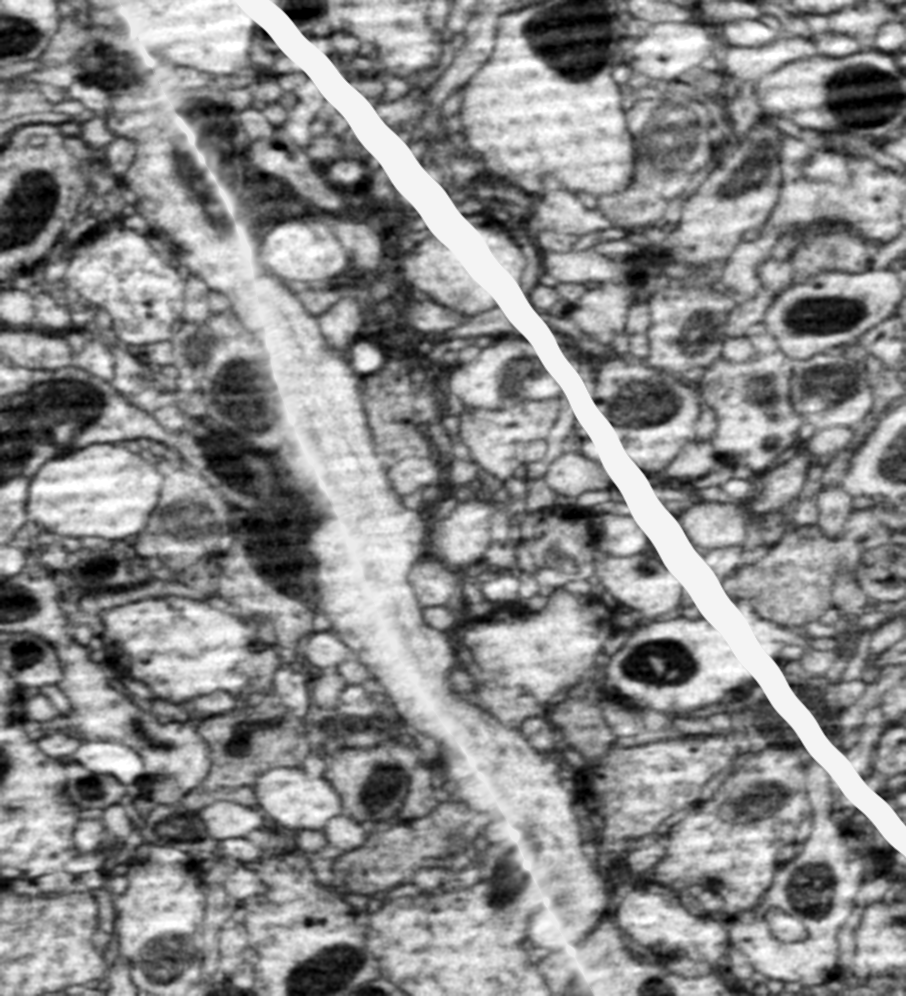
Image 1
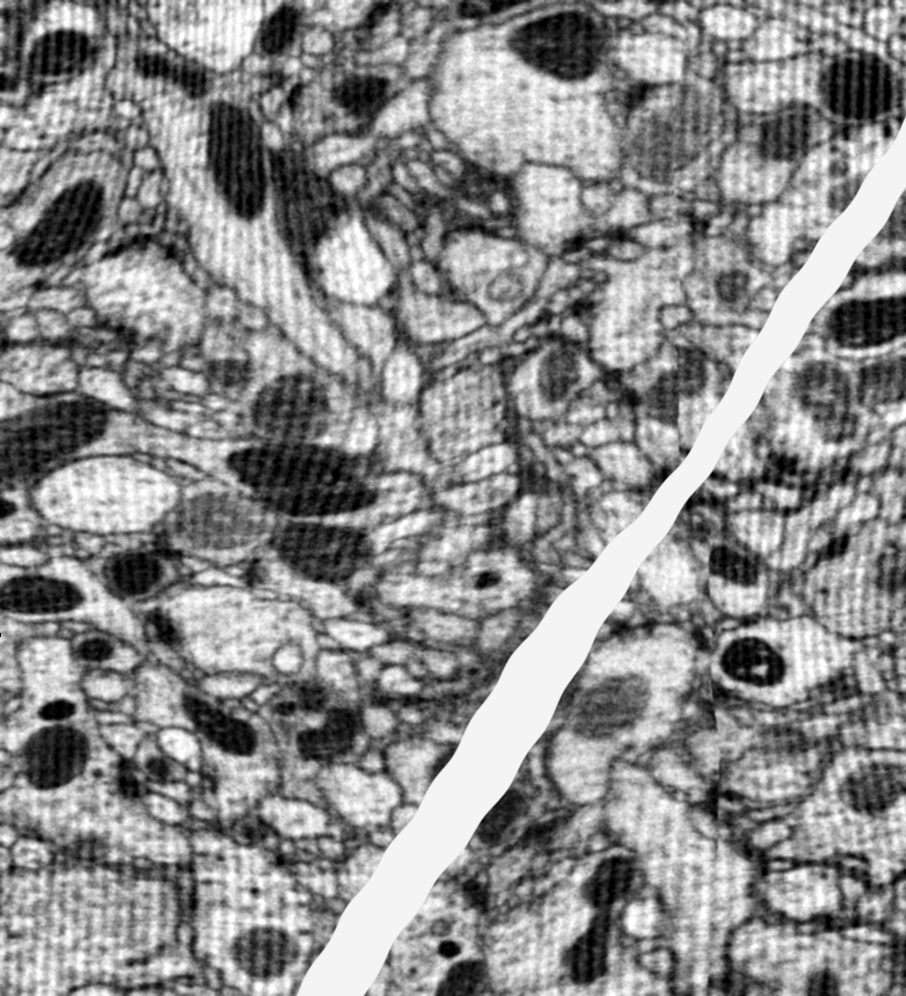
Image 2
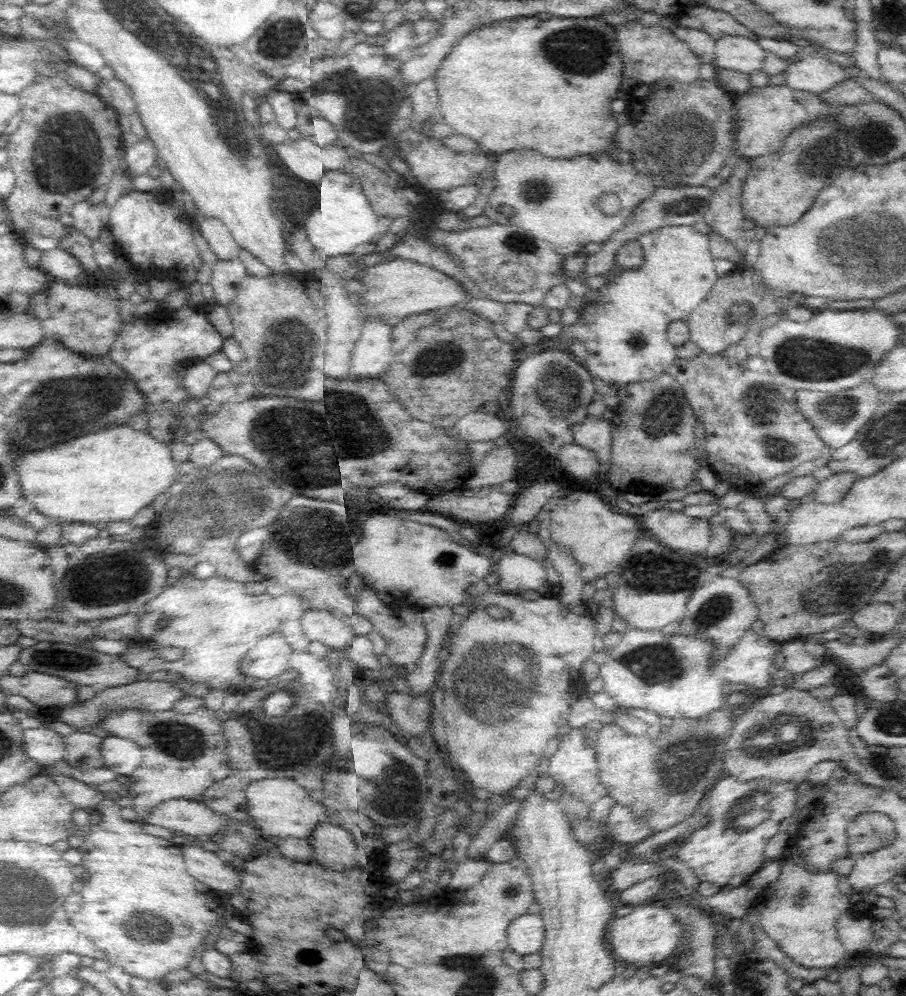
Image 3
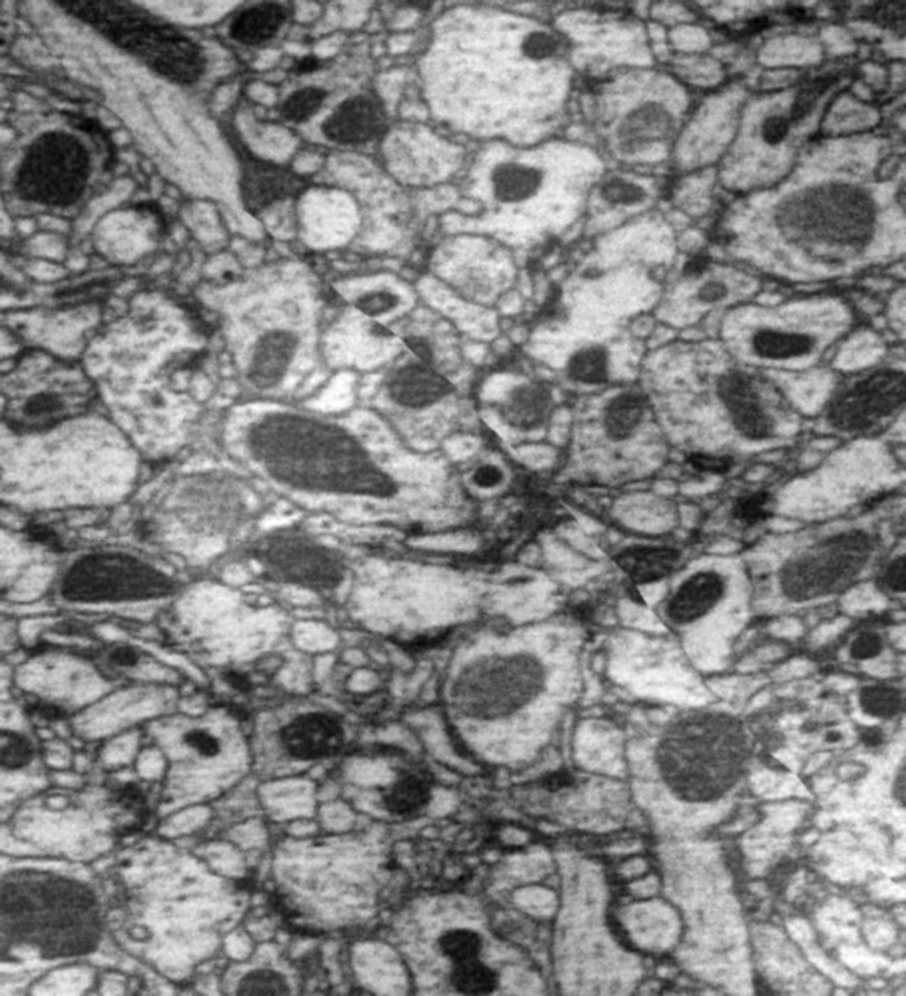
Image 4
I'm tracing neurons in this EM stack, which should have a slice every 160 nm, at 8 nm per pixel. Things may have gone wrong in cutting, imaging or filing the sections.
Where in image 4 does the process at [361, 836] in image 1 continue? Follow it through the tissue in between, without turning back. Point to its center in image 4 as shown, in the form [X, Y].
[337, 816]

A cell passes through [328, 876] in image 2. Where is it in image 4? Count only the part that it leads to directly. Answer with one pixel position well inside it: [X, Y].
[223, 857]

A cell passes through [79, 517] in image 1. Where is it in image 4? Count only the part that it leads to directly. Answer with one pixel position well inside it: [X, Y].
[85, 462]

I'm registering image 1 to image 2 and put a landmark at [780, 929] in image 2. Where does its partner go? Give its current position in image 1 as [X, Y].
[626, 955]

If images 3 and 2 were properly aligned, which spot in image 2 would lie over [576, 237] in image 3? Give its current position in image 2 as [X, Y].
[566, 236]

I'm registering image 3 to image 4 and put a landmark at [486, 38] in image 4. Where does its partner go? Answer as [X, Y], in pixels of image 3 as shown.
[508, 40]

